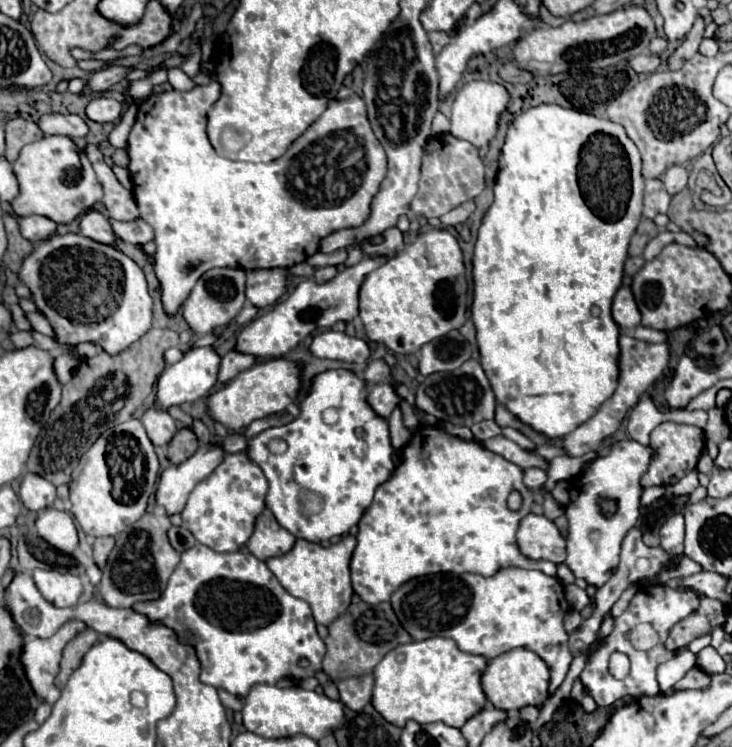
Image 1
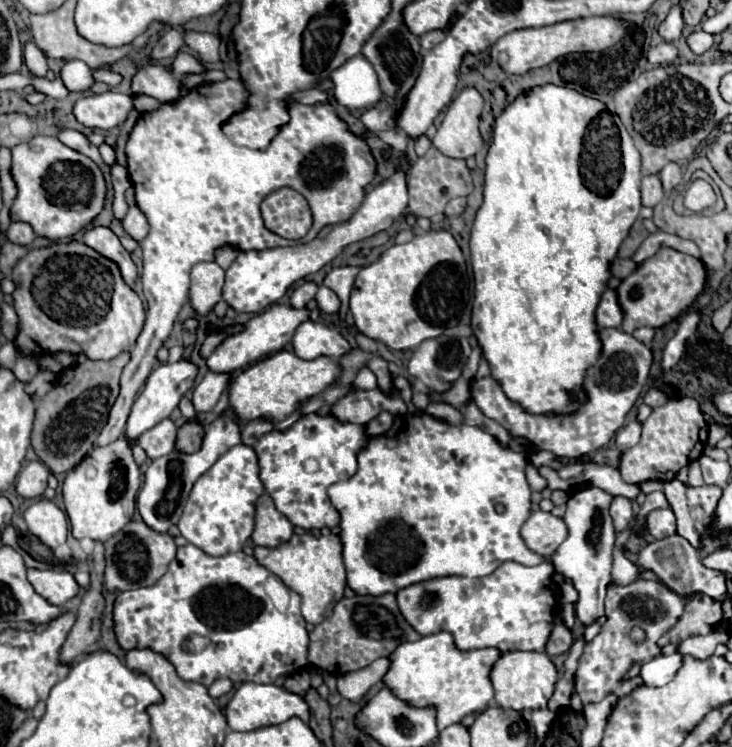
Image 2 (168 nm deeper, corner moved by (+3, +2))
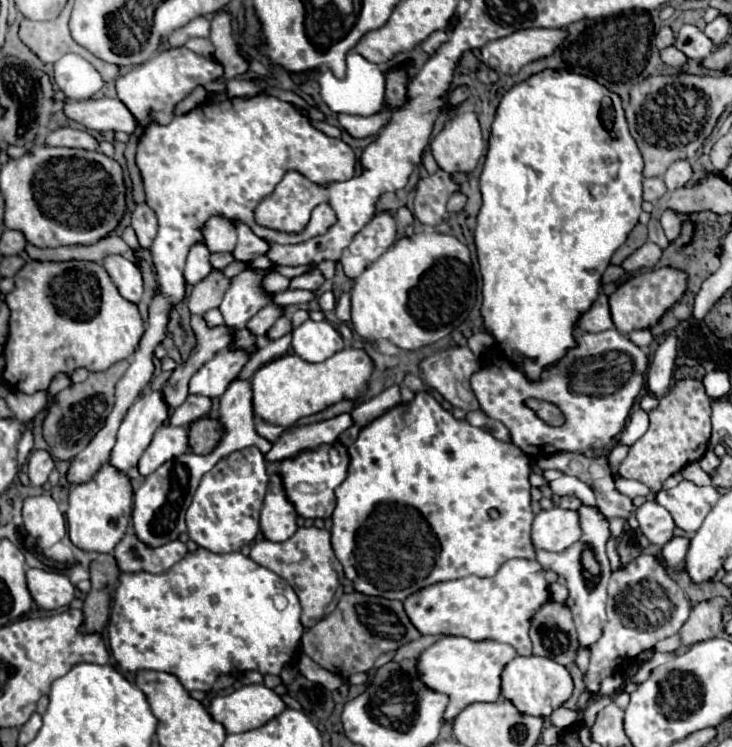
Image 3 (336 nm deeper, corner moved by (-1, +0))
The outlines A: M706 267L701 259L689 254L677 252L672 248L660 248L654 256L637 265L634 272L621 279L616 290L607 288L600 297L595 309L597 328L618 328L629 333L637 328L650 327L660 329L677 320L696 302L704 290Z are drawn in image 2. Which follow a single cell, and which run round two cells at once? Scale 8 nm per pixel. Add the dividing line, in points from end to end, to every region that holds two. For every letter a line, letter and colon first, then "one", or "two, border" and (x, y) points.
A: two, border (615, 290), (617, 303), (622, 313), (621, 326)

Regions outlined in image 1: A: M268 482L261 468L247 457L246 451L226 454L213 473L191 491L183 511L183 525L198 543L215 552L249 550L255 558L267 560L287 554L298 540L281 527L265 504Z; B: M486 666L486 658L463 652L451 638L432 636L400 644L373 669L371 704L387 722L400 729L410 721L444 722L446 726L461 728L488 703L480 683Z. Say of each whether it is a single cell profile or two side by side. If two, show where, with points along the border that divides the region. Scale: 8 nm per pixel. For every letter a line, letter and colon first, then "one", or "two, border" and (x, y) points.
A: two, border (265, 506), (256, 517), (253, 530), (246, 540), (244, 548)
B: one

